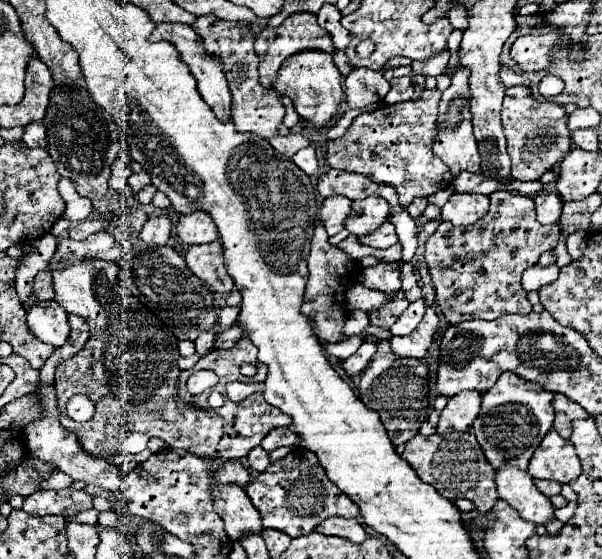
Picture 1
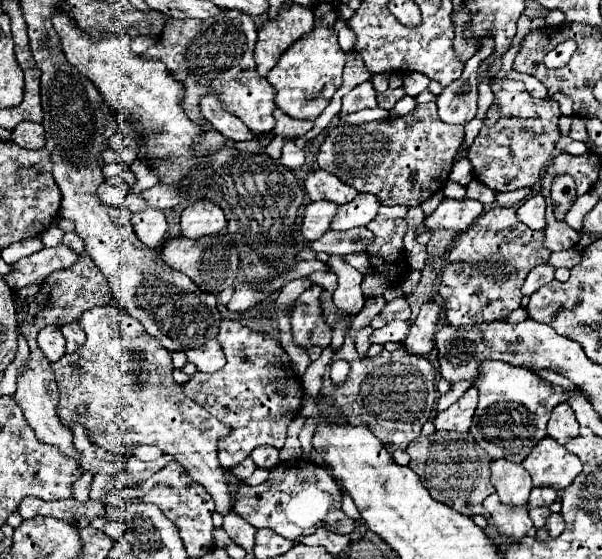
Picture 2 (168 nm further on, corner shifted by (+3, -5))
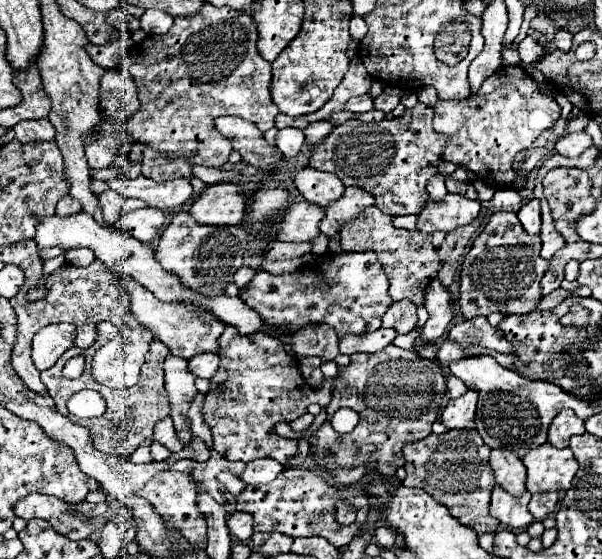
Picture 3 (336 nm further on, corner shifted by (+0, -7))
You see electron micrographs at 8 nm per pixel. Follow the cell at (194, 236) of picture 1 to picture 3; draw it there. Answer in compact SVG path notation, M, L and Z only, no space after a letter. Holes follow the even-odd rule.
M216 183L194 199L190 213L202 225L238 225L246 211L244 189L236 183Z

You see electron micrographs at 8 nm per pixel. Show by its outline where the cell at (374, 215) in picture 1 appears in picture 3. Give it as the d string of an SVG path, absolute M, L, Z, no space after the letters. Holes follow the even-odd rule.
M346 187L344 197L324 207L324 219L320 221L320 233L324 233L326 237L338 233L340 225L348 223L348 219L352 221L354 215L358 217L370 205L374 205L372 195L368 195L360 187Z

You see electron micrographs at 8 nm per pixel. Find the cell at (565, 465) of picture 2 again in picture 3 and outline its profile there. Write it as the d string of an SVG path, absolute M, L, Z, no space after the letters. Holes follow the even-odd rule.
M544 443L528 455L522 457L528 479L526 489L530 493L546 493L546 491L568 491L576 471L578 463L570 449L556 449L550 443Z

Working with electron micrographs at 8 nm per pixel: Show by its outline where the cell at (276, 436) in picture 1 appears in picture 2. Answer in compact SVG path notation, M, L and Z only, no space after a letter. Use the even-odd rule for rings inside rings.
M263 445L261 449L255 449L251 453L251 459L257 467L273 467L279 463L279 449L273 449L269 445Z

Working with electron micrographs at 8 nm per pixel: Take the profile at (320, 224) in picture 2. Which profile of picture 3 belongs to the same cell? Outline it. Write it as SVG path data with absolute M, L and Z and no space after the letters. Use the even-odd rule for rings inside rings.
M308 201L302 203L292 203L286 213L284 219L278 225L278 233L276 233L276 241L310 241L316 235L320 235L318 223L324 217L324 209L320 205L312 205Z

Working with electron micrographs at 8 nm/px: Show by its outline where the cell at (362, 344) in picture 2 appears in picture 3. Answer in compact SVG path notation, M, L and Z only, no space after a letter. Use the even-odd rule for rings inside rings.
M356 251L342 255L320 255L288 275L270 275L258 271L254 279L240 289L240 299L256 309L270 325L304 327L308 323L326 323L338 337L346 333L376 331L382 315L392 305L388 295L388 275L380 267L374 251Z

